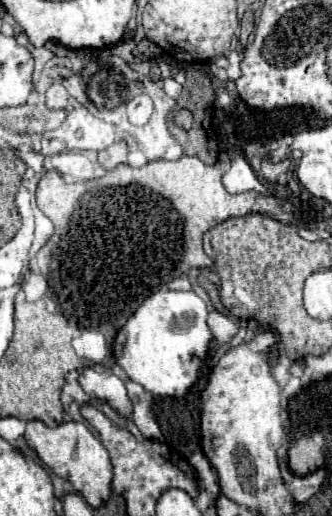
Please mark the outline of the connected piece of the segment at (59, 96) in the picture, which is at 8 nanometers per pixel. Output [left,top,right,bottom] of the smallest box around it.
[47,83,69,109]

